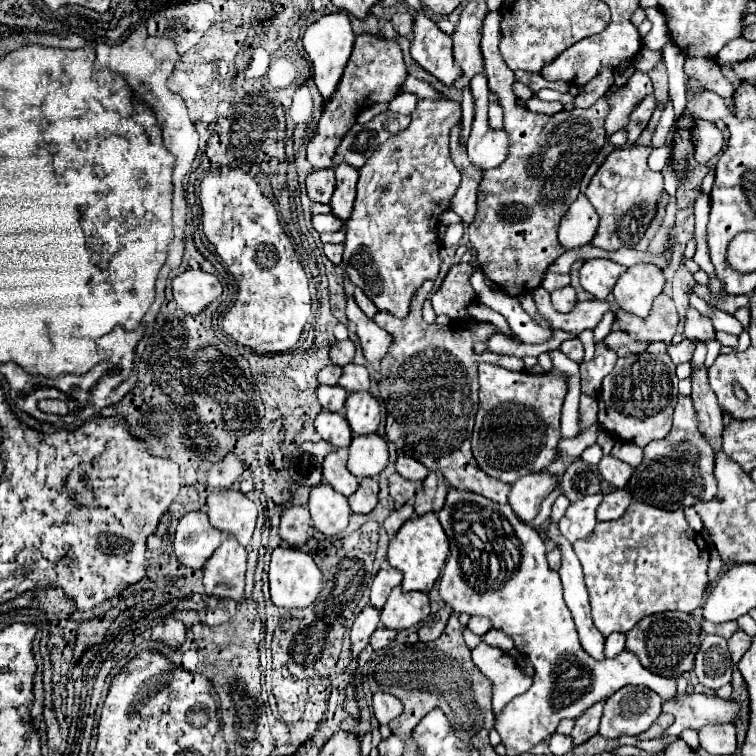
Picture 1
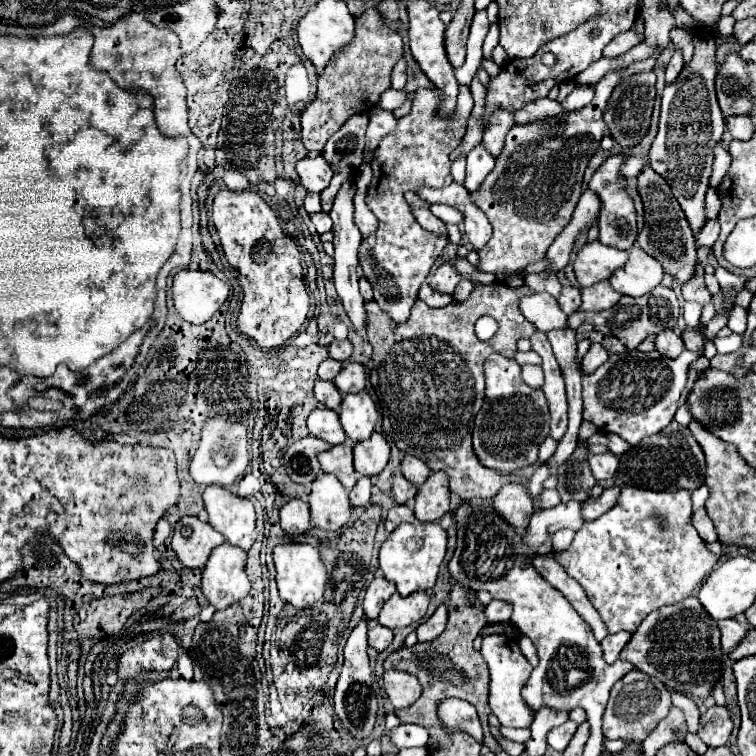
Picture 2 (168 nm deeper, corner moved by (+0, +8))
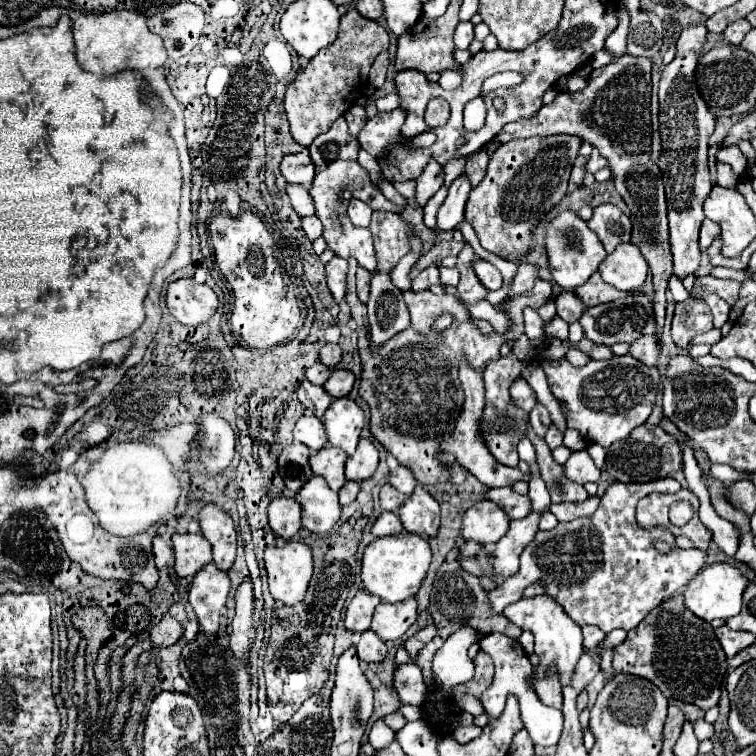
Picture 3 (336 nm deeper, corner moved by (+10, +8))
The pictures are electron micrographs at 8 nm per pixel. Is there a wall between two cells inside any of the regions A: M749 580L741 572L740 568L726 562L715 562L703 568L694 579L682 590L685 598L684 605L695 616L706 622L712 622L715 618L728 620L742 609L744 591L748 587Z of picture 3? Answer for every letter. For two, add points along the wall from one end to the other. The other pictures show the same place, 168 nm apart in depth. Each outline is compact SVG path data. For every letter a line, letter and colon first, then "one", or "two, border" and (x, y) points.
A: one

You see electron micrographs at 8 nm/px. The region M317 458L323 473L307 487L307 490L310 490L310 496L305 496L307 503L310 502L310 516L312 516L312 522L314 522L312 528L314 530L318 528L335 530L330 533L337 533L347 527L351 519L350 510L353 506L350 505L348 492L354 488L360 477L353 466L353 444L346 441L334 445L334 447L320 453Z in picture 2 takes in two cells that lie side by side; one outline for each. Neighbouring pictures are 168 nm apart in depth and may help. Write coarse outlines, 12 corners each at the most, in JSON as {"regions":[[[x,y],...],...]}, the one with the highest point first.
{"regions":[[[353,444],[330,447],[317,456],[323,473],[337,476],[347,492],[359,480]],[[321,473],[307,490],[314,530],[347,527],[353,506],[337,476]]]}

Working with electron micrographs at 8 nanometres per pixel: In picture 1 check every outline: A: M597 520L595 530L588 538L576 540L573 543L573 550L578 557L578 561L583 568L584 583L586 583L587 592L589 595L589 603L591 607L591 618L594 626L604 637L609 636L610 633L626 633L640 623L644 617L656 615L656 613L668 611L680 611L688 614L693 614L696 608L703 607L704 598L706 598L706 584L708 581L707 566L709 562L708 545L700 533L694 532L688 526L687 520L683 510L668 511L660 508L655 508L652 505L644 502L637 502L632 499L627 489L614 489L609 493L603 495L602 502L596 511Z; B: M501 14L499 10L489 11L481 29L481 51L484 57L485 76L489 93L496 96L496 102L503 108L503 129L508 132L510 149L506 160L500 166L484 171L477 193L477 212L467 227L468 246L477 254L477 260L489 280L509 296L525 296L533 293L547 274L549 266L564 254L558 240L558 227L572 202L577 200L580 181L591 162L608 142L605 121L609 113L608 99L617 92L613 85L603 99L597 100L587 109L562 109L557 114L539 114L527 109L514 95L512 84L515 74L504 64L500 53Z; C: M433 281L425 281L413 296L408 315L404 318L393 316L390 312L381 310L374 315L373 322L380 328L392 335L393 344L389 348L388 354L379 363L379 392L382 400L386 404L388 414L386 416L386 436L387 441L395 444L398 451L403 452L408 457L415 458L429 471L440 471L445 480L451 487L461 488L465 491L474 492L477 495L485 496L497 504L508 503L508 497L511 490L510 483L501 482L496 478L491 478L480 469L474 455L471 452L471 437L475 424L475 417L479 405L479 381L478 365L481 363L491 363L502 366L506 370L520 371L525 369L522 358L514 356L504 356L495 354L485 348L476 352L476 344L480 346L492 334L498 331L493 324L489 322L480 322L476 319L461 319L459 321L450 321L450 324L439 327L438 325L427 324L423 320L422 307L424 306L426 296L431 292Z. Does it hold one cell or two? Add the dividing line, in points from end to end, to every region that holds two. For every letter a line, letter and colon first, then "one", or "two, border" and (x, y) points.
A: two, border (633, 501), (627, 506), (622, 515), (615, 519), (599, 521)
B: one
C: one

